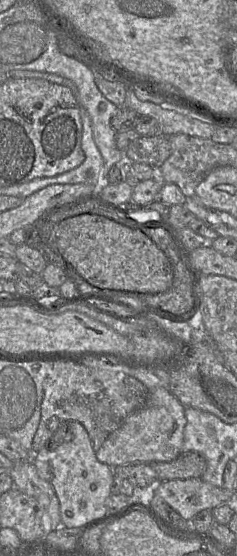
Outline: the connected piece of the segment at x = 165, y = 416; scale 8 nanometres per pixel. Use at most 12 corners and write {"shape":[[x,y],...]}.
{"shape":[[165,387],[104,441],[110,467],[169,462],[183,448],[183,404]]}

